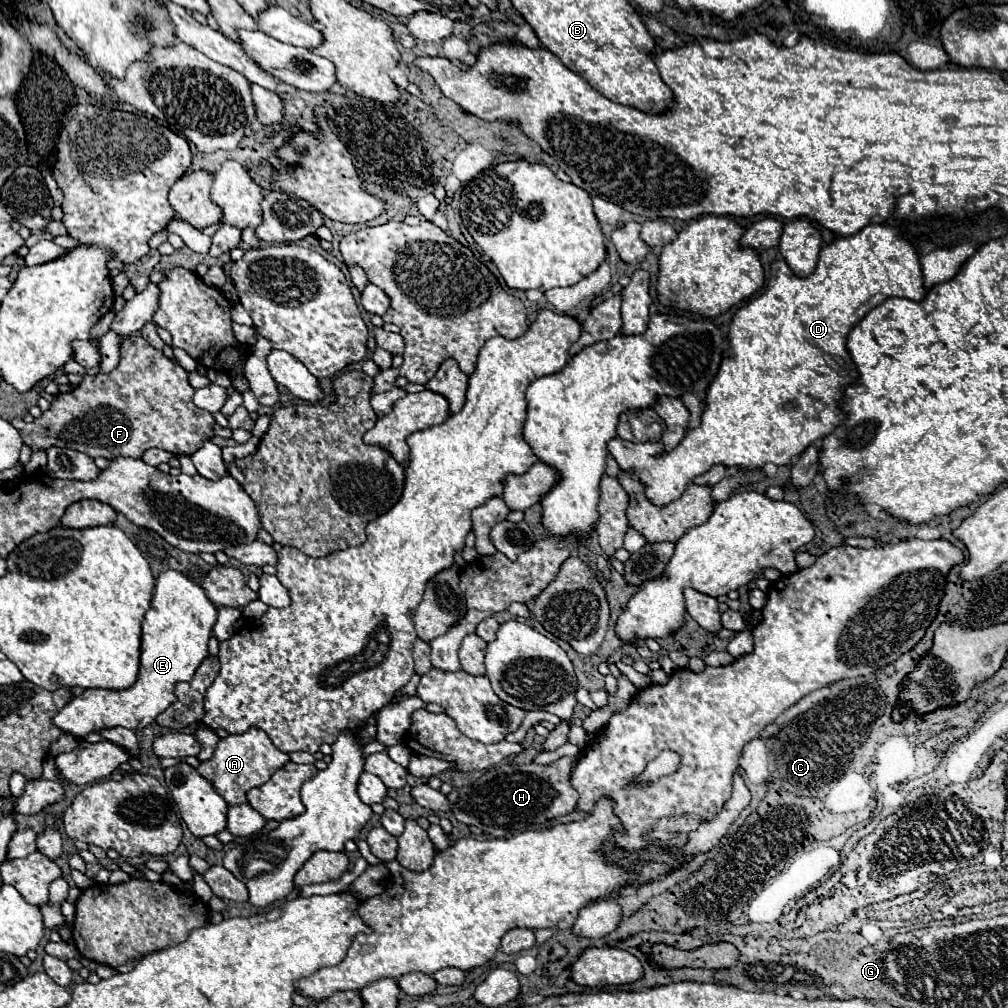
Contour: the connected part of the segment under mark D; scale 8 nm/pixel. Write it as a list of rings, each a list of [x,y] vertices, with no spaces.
[[[887,224],[865,226],[855,236],[837,238],[821,248],[819,262],[809,278],[795,276],[785,260],[777,260],[771,266],[771,276],[763,292],[741,306],[731,320],[727,356],[723,356],[723,364],[719,364],[719,372],[705,392],[705,410],[699,428],[687,430],[685,438],[673,450],[665,450],[661,442],[633,444],[623,438],[613,438],[609,453],[623,472],[633,474],[643,484],[647,500],[655,506],[667,506],[677,500],[693,478],[705,474],[715,464],[723,464],[725,468],[737,466],[741,470],[763,468],[767,462],[775,466],[791,464],[807,446],[819,442],[845,420],[839,400],[843,388],[857,380],[857,368],[847,352],[847,336],[871,308],[891,296],[921,300],[925,288],[913,244],[897,228]]]

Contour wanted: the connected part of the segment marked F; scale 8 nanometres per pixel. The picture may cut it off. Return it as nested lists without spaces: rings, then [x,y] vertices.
[[[127,336],[121,342],[121,362],[113,372],[83,376],[83,382],[69,394],[61,394],[57,400],[53,400],[51,410],[43,412],[41,418],[33,422],[15,418],[11,424],[19,430],[23,444],[29,446],[33,452],[57,446],[57,448],[79,450],[91,458],[103,456],[107,460],[115,460],[119,456],[141,458],[145,450],[161,448],[179,456],[181,454],[189,456],[205,440],[213,438],[215,418],[211,412],[201,410],[193,404],[195,390],[191,388],[187,376],[189,374],[181,368],[181,364],[165,358],[163,352],[155,350],[151,344],[147,344],[147,340],[143,340],[141,336]]]

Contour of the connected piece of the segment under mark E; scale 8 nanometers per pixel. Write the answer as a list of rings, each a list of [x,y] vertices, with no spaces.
[[[175,570],[159,574],[151,608],[147,610],[141,626],[141,668],[137,682],[125,690],[83,690],[53,716],[53,724],[79,740],[87,738],[91,732],[115,726],[143,730],[177,700],[173,694],[175,684],[189,682],[201,660],[207,658],[207,644],[215,620],[217,608],[197,582]]]

